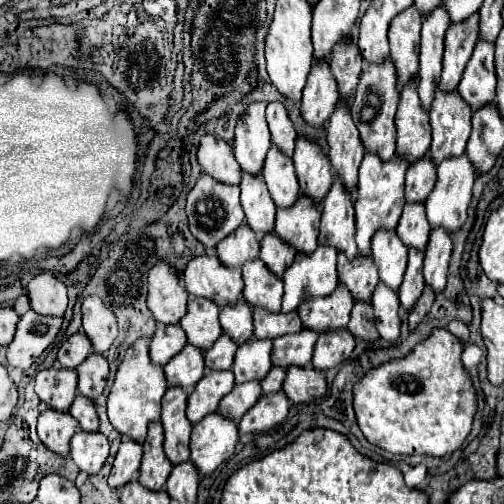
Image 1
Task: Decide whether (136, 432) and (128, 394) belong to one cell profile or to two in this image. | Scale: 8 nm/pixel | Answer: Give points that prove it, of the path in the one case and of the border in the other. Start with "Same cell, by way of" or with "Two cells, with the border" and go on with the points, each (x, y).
Same cell, by way of (137, 429)

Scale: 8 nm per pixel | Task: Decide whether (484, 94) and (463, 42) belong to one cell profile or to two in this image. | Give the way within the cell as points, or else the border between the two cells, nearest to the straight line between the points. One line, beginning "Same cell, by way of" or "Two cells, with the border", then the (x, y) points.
Two cells, with the border (457, 91), (459, 82), (463, 77), (463, 70), (466, 70), (467, 62), (470, 61), (471, 54), (474, 53), (475, 46), (478, 45), (480, 37)

